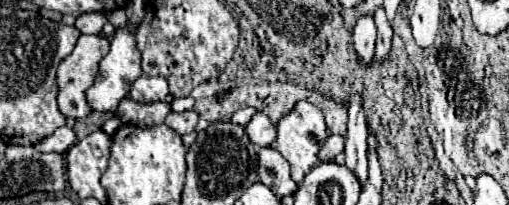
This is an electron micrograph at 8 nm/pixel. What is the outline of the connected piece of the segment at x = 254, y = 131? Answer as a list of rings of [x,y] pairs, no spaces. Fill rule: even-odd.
[[[255,112],[253,118],[245,124],[245,130],[247,130],[247,136],[251,138],[251,142],[257,146],[271,146],[271,142],[275,140],[275,134],[277,134],[275,126],[263,112]]]

